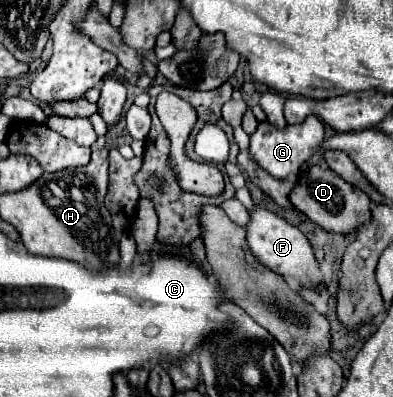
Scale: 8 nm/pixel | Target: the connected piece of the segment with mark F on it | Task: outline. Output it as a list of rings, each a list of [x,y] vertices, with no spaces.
[[[255,206],[253,212],[249,212],[251,220],[247,224],[247,244],[251,252],[257,256],[257,260],[275,270],[277,274],[289,274],[299,280],[301,286],[317,286],[323,284],[323,276],[317,268],[317,260],[313,256],[309,240],[299,232],[299,228],[291,226],[287,220],[279,218],[271,210],[263,206]]]

